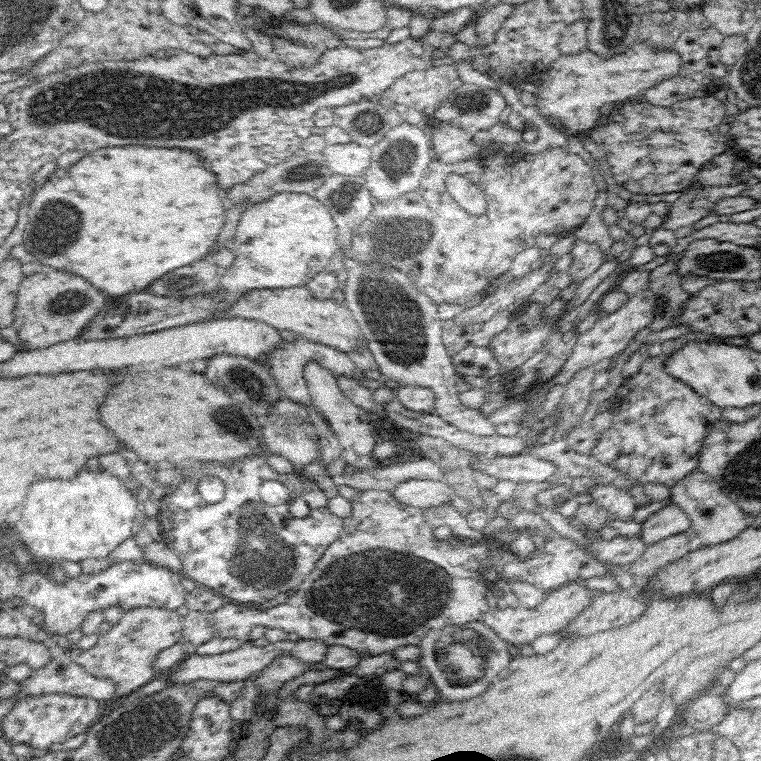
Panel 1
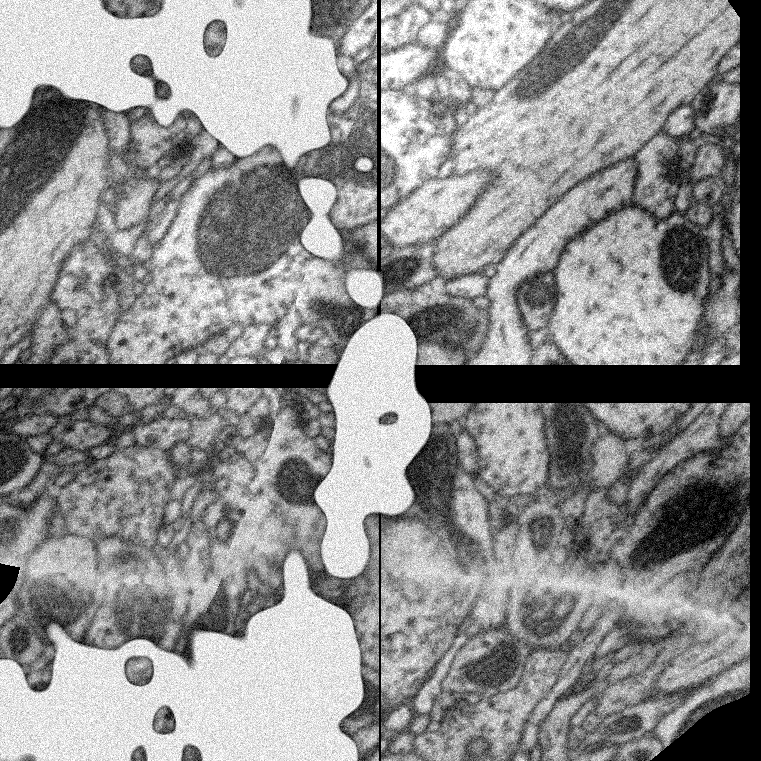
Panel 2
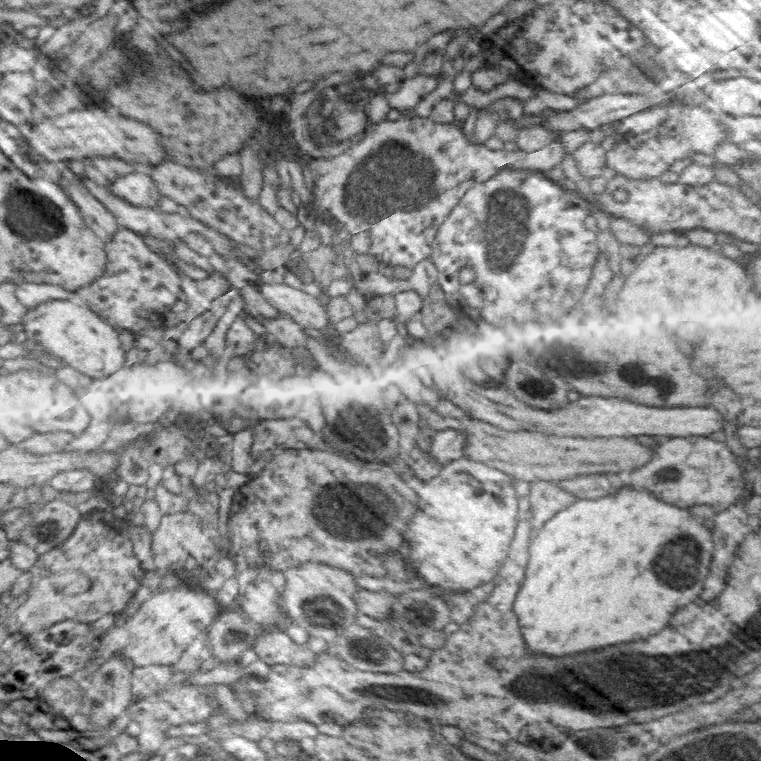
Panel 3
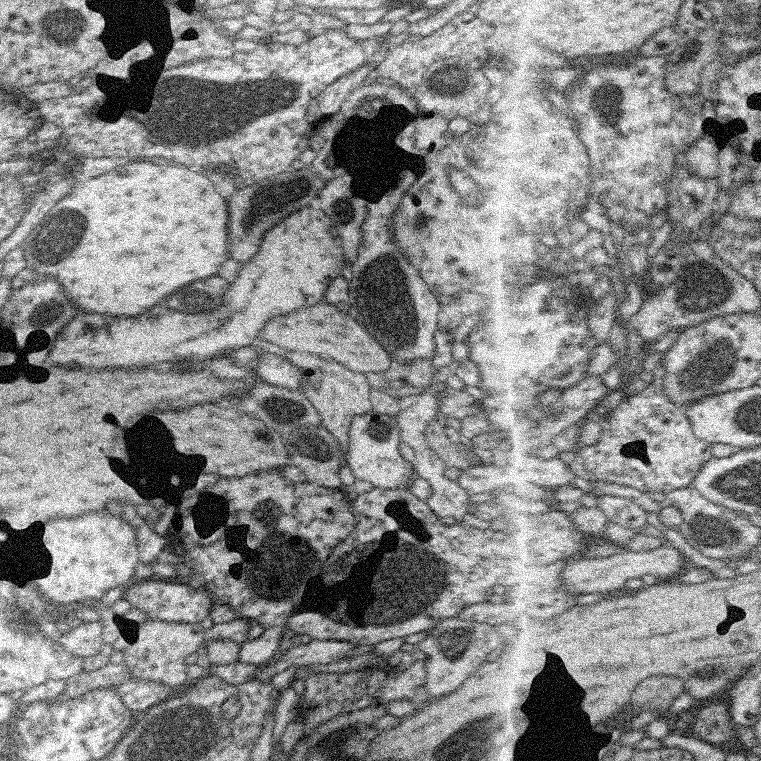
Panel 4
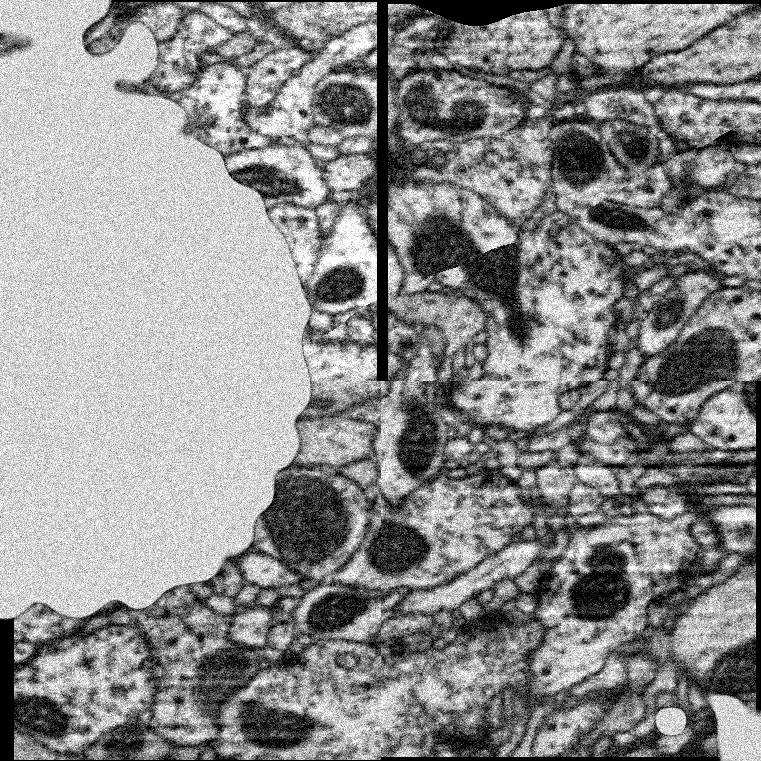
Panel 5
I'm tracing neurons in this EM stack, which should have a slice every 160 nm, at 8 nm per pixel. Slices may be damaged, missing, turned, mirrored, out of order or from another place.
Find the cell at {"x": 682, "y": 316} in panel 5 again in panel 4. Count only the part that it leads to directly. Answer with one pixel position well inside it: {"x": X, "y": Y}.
{"x": 707, "y": 287}

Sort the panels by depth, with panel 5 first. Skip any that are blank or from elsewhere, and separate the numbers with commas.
5, 2, 4, 1, 3

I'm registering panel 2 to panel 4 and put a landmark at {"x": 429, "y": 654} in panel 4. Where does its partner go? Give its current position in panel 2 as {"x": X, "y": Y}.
{"x": 157, "y": 171}

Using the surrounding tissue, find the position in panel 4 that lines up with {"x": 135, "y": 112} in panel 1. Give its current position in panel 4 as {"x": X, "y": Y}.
{"x": 165, "y": 125}

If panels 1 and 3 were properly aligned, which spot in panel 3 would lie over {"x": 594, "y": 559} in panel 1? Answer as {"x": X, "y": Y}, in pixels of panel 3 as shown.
{"x": 193, "y": 188}

